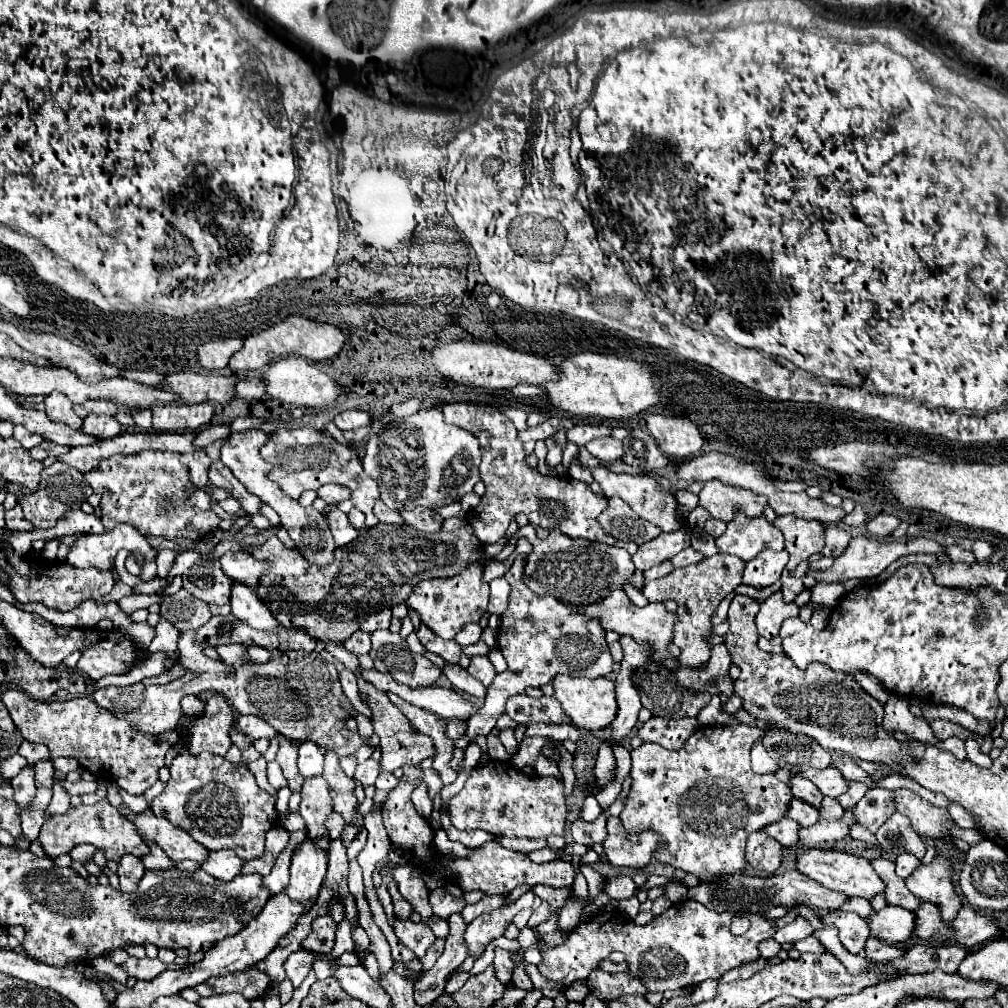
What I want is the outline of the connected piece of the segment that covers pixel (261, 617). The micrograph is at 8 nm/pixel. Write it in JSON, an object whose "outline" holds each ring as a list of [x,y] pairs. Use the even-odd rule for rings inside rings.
{"outline":[[[233,581],[231,585],[231,613],[255,629],[277,627],[277,619],[265,607],[261,597],[249,585],[243,585],[239,581]]]}

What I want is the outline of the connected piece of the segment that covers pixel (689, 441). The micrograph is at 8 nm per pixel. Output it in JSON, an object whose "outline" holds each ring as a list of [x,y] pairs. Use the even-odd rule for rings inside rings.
{"outline":[[[651,413],[645,415],[645,421],[649,433],[655,437],[659,449],[665,455],[677,455],[677,457],[693,455],[703,445],[703,435],[689,419]]]}

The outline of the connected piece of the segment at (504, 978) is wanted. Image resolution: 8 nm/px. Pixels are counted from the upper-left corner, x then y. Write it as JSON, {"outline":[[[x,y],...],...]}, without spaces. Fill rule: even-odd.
{"outline":[[[495,949],[495,961],[493,961],[493,967],[495,967],[495,973],[497,973],[497,979],[501,983],[507,983],[511,981],[511,973],[513,973],[513,961],[509,957],[509,951],[505,949]]]}

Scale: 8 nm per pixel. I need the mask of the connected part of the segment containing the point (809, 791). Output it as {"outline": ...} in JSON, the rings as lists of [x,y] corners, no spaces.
{"outline":[[[791,775],[791,781],[789,781],[789,787],[791,787],[791,793],[797,797],[797,799],[805,799],[807,803],[813,803],[813,805],[821,805],[821,791],[809,781],[809,779],[803,779],[801,775]]]}

